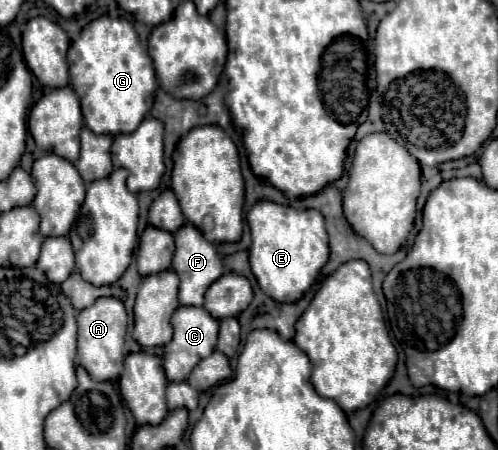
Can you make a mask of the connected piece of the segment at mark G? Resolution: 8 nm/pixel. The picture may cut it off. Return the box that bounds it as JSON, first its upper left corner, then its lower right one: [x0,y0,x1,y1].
[68,17,158,135]

